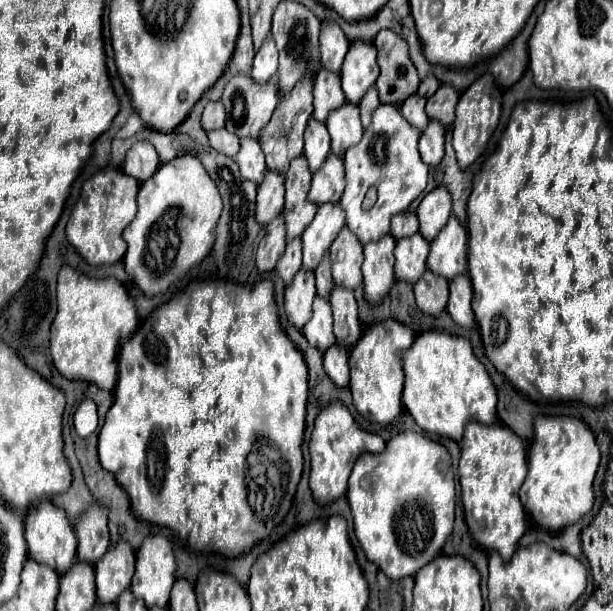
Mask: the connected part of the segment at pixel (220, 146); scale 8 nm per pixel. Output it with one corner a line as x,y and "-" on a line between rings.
227,129
209,131
207,135
209,135
209,141
211,141
213,149
221,151
221,153
223,153
223,155
227,155
227,157
235,157
235,155
237,155
237,151
239,151
239,147
241,147
241,145
239,145
239,137
237,137
237,135
229,133

